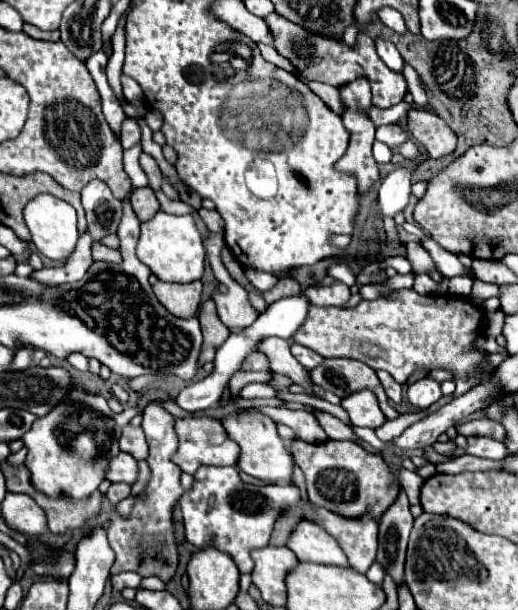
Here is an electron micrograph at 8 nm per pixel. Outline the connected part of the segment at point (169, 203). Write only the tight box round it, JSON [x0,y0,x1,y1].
[156,190,194,214]

